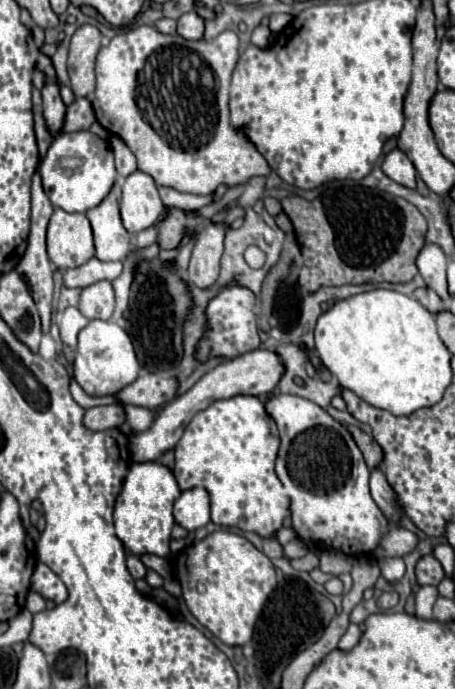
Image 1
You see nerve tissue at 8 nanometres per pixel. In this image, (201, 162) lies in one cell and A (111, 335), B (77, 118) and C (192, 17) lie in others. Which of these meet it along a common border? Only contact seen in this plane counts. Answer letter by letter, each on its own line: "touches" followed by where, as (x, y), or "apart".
A: apart
B: touches (93, 110)
C: touches (189, 39)

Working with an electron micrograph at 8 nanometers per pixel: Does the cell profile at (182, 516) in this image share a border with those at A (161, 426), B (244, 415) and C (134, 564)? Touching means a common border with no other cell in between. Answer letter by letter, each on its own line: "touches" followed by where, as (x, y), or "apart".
A: apart
B: touches (208, 495)
C: apart

